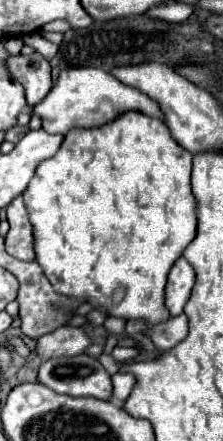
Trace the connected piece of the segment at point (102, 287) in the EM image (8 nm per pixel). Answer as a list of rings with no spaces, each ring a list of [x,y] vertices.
[[[127,110],[119,118],[97,126],[97,128],[75,128],[65,134],[63,144],[55,156],[39,164],[35,176],[31,178],[27,190],[25,190],[25,206],[31,216],[33,224],[33,234],[35,234],[35,252],[37,252],[37,262],[45,270],[45,276],[49,282],[57,288],[59,294],[73,296],[73,298],[83,298],[87,302],[95,302],[103,308],[109,310],[111,316],[121,316],[121,318],[143,318],[151,324],[163,322],[169,318],[169,312],[163,304],[163,288],[167,282],[167,274],[171,266],[181,258],[183,250],[191,244],[197,232],[197,202],[191,190],[191,158],[193,154],[183,150],[171,136],[167,124],[161,118],[151,118],[143,112],[137,110]]]

